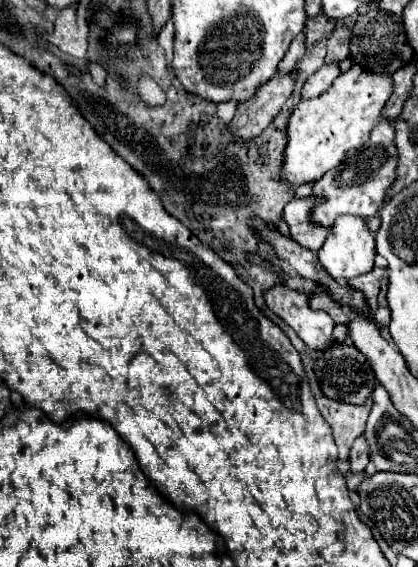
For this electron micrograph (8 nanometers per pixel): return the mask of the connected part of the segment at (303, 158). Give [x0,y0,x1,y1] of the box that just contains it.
[282,64,392,186]

